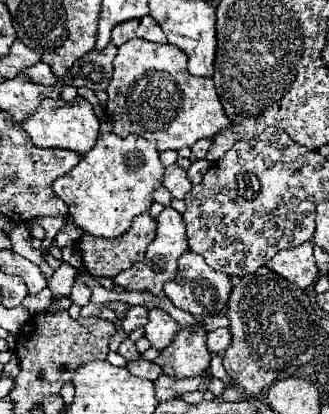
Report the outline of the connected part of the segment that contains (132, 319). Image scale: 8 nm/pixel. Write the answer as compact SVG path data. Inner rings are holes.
M131 306L123 318L123 330L127 334L131 334L135 328L143 328L147 324L149 318L149 310L143 306Z

